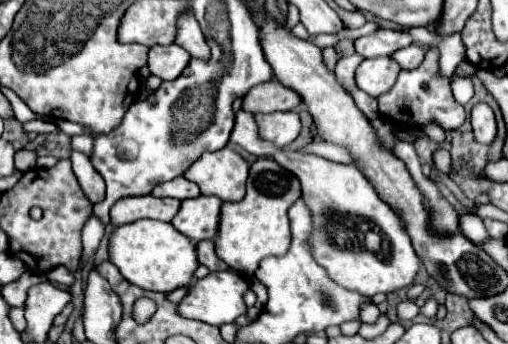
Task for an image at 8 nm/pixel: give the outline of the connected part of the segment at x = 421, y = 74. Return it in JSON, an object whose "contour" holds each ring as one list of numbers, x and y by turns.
{"contour":[[428,49,424,61,416,69,400,71,394,87,382,97,378,97,378,107,382,115,408,127,422,127,428,121,436,121,446,131,452,131,452,129,458,129,466,117,464,107,458,105,452,97,450,79,438,75,438,51,436,49]]}

